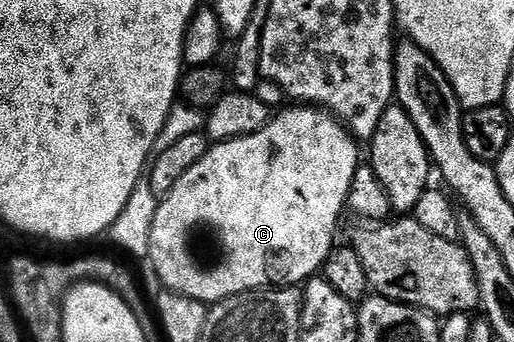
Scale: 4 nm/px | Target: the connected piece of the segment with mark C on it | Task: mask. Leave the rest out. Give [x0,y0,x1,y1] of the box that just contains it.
[149,103,361,303]

